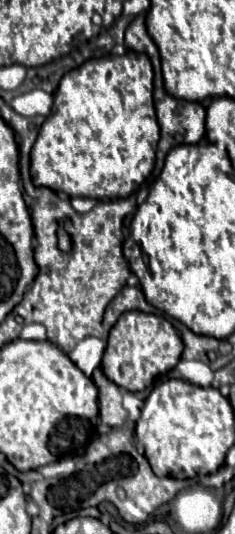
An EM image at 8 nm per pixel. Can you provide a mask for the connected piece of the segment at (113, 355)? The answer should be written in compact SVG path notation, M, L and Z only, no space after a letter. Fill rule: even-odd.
M122 313L110 331L108 347L102 359L102 371L118 387L128 391L144 391L146 387L154 385L160 375L166 375L176 367L182 349L182 339L166 317L152 313Z

